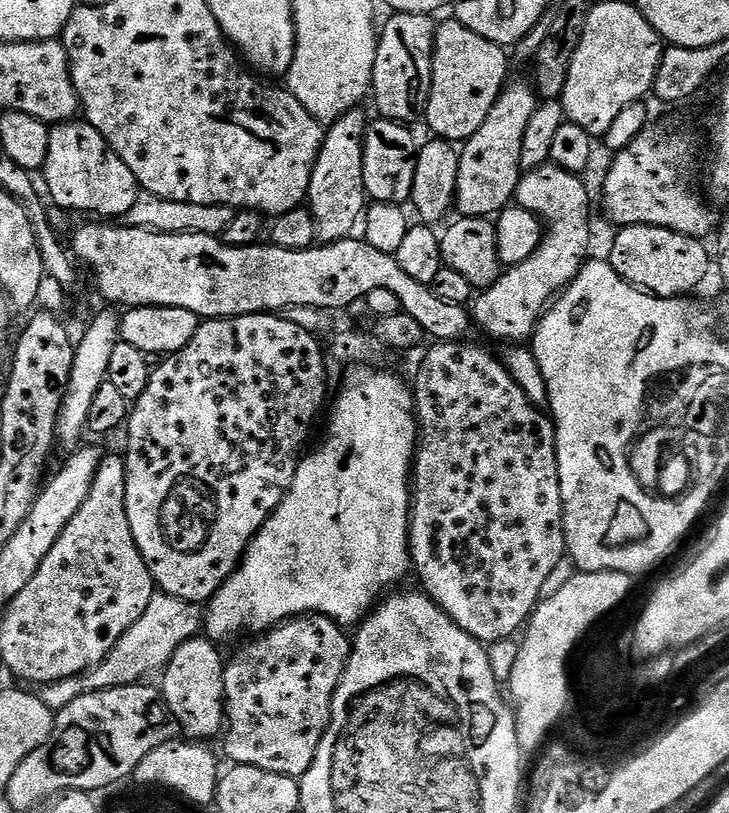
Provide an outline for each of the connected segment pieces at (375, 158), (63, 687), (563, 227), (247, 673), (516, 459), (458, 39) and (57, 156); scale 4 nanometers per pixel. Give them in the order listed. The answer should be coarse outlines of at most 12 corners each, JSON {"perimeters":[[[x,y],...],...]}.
{"perimeters":[[[376,118],[364,133],[369,201],[412,199],[418,143],[413,129]],[[155,591],[96,669],[45,685],[53,712],[137,684],[199,635],[203,609]],[[551,162],[515,203],[546,235],[475,297],[490,335],[531,337],[589,259],[592,200]],[[289,620],[224,670],[224,752],[305,776],[352,644]],[[484,348],[414,396],[419,587],[511,640],[566,555],[556,426]],[[455,18],[432,48],[431,135],[467,142],[509,53]],[[87,122],[57,124],[42,169],[60,208],[127,217],[142,189]]]}

